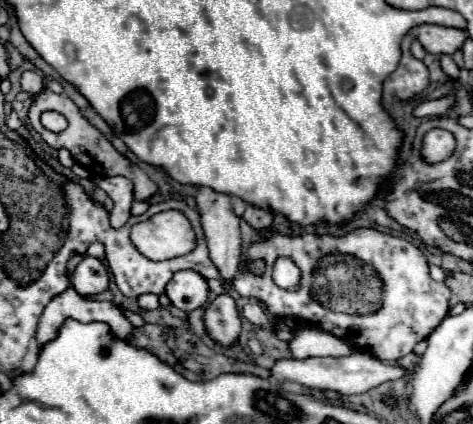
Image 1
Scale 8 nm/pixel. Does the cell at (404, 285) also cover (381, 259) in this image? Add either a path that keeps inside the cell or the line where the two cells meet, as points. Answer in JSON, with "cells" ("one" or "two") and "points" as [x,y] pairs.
{"cells":"one","points":[[398,284]]}

